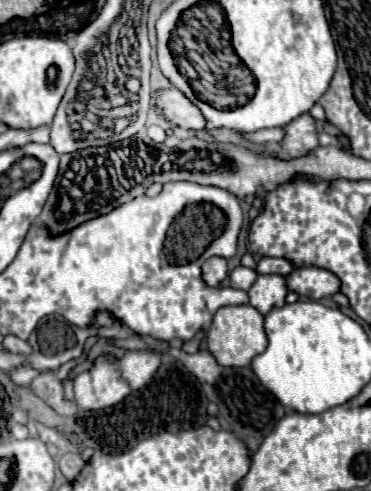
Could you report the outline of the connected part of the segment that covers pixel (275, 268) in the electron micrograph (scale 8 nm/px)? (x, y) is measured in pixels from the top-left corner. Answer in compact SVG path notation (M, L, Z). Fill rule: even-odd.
M262 258L256 264L258 274L278 274L278 276L288 276L294 270L294 266L284 260L284 258Z

